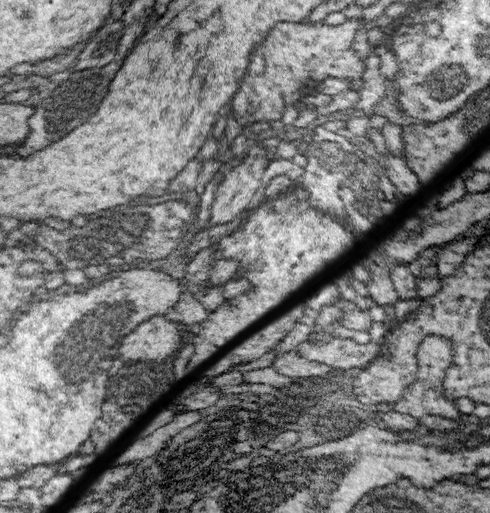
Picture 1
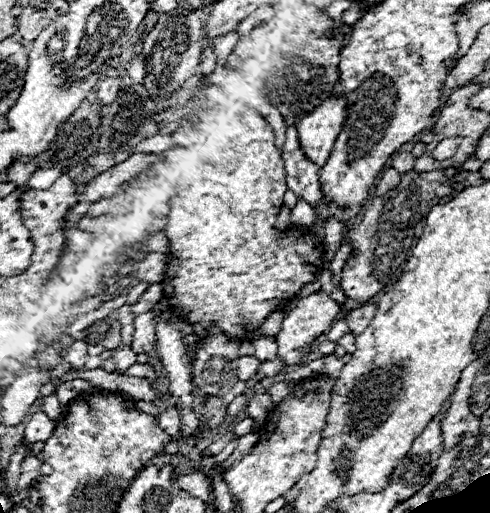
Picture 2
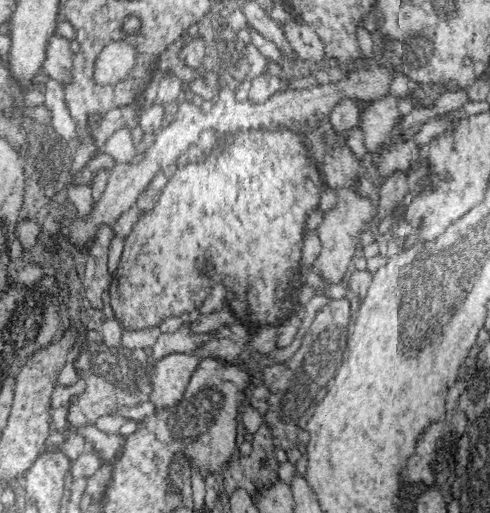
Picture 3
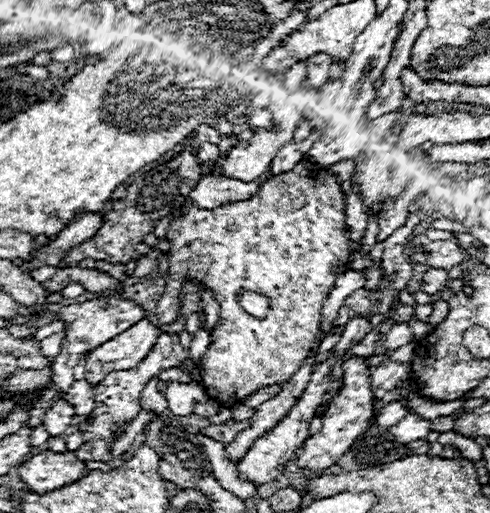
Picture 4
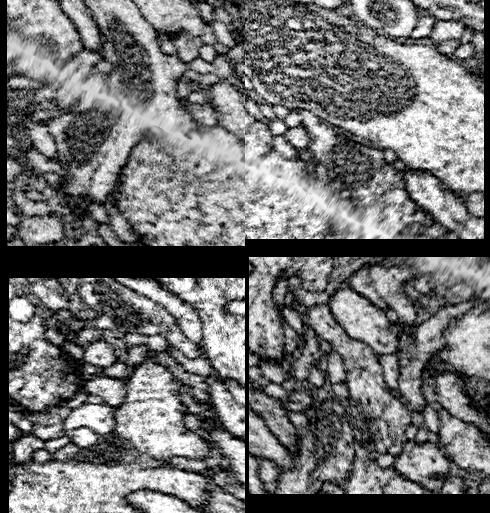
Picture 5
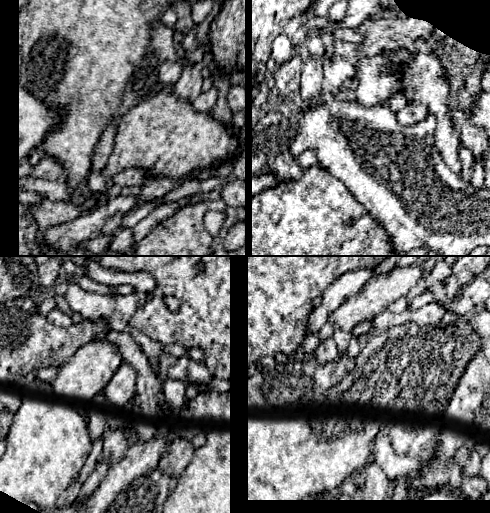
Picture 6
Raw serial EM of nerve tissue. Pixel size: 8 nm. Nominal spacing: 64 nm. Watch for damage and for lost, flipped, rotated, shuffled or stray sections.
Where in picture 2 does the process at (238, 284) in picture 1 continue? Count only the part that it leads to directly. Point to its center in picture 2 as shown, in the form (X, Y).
(282, 220)

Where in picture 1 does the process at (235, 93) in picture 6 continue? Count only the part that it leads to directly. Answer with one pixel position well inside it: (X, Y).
(357, 322)

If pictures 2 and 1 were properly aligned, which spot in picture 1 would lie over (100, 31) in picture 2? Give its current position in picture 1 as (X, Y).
(259, 494)

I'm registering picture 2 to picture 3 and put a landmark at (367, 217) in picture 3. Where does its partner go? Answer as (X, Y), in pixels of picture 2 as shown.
(301, 362)

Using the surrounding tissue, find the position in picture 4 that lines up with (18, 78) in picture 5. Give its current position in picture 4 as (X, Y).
(451, 100)

